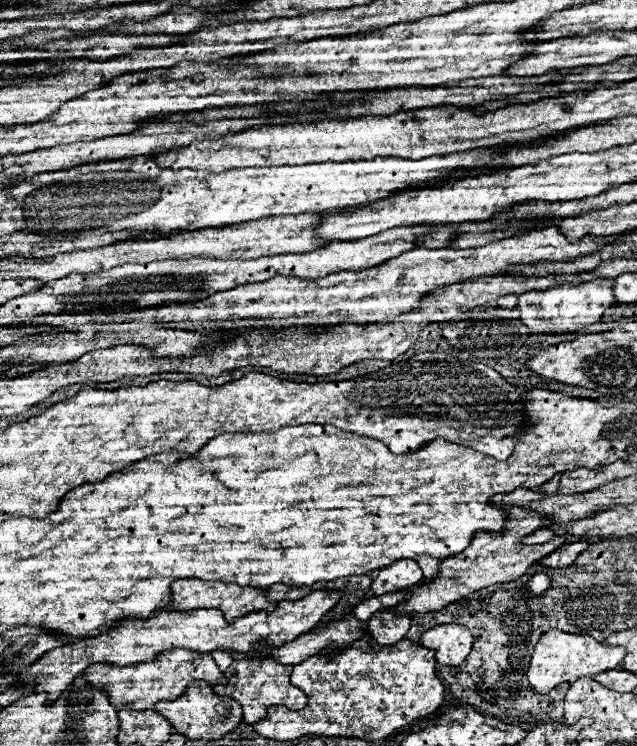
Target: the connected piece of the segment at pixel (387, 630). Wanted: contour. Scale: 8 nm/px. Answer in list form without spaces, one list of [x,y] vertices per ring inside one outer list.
[[[380,610],[370,618],[370,634],[374,636],[374,640],[378,644],[384,646],[392,646],[396,642],[400,642],[408,628],[410,628],[410,616],[396,616],[390,610]]]

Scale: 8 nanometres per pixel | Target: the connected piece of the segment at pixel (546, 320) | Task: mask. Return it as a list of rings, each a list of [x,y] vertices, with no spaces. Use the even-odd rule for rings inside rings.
[[[598,280],[598,282],[580,282],[580,284],[556,284],[542,292],[526,292],[518,298],[520,320],[532,334],[544,332],[576,332],[588,324],[594,324],[602,318],[608,306],[616,304],[614,300],[614,280]]]

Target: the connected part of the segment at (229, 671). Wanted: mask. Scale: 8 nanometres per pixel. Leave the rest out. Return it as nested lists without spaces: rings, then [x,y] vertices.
[[[240,658],[234,660],[226,670],[226,684],[216,684],[214,690],[222,696],[230,696],[234,700],[238,700],[244,708],[244,722],[246,724],[256,724],[258,720],[262,720],[266,716],[266,710],[274,704],[278,706],[286,706],[290,710],[302,710],[308,702],[306,694],[290,684],[290,666],[282,666],[276,660],[268,660],[268,658]]]

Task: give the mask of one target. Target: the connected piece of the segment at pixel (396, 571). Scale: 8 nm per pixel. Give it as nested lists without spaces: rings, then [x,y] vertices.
[[[398,560],[392,566],[386,566],[386,568],[380,568],[374,572],[370,592],[366,592],[364,600],[372,598],[372,596],[408,590],[408,588],[420,584],[422,580],[424,580],[424,574],[414,560]]]

